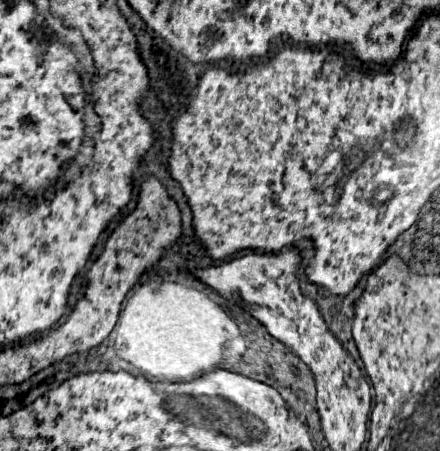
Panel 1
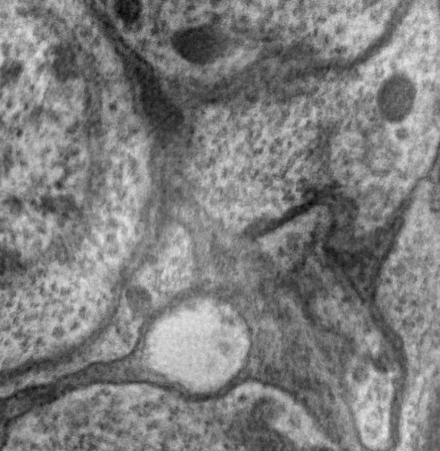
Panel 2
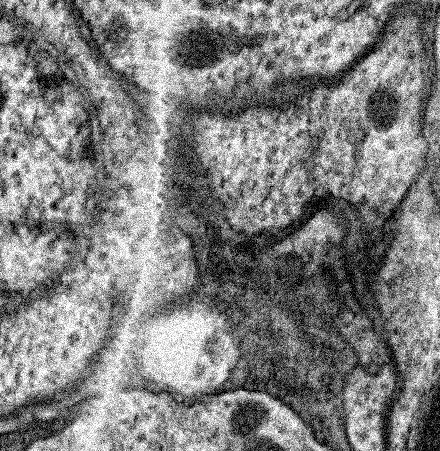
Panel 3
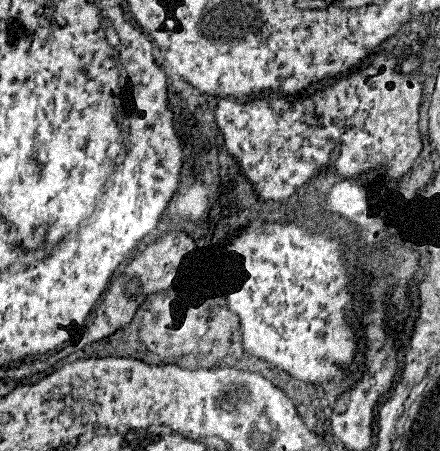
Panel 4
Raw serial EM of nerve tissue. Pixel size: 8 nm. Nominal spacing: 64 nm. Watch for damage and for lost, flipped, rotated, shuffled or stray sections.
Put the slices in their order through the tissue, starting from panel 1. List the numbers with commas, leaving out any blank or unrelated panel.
1, 2, 3, 4

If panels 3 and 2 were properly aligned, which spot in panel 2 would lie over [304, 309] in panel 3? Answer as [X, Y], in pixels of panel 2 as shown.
[309, 288]

